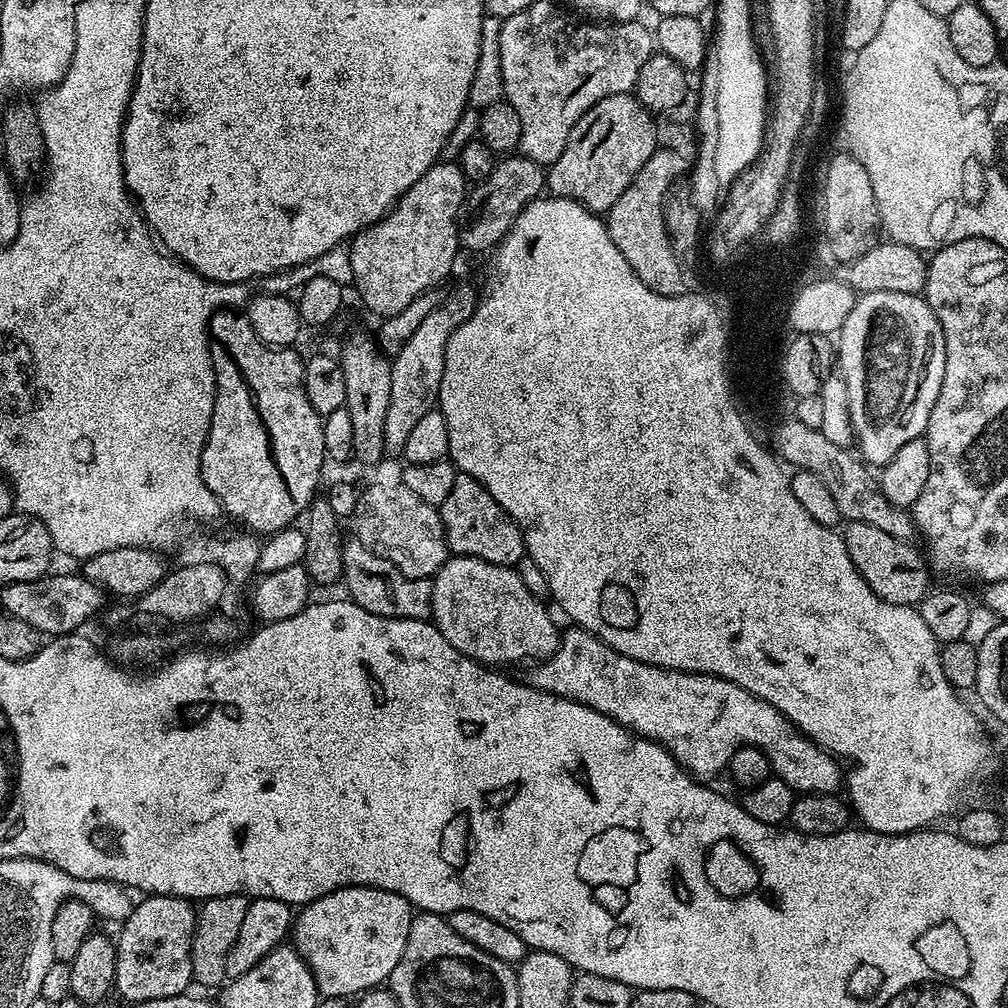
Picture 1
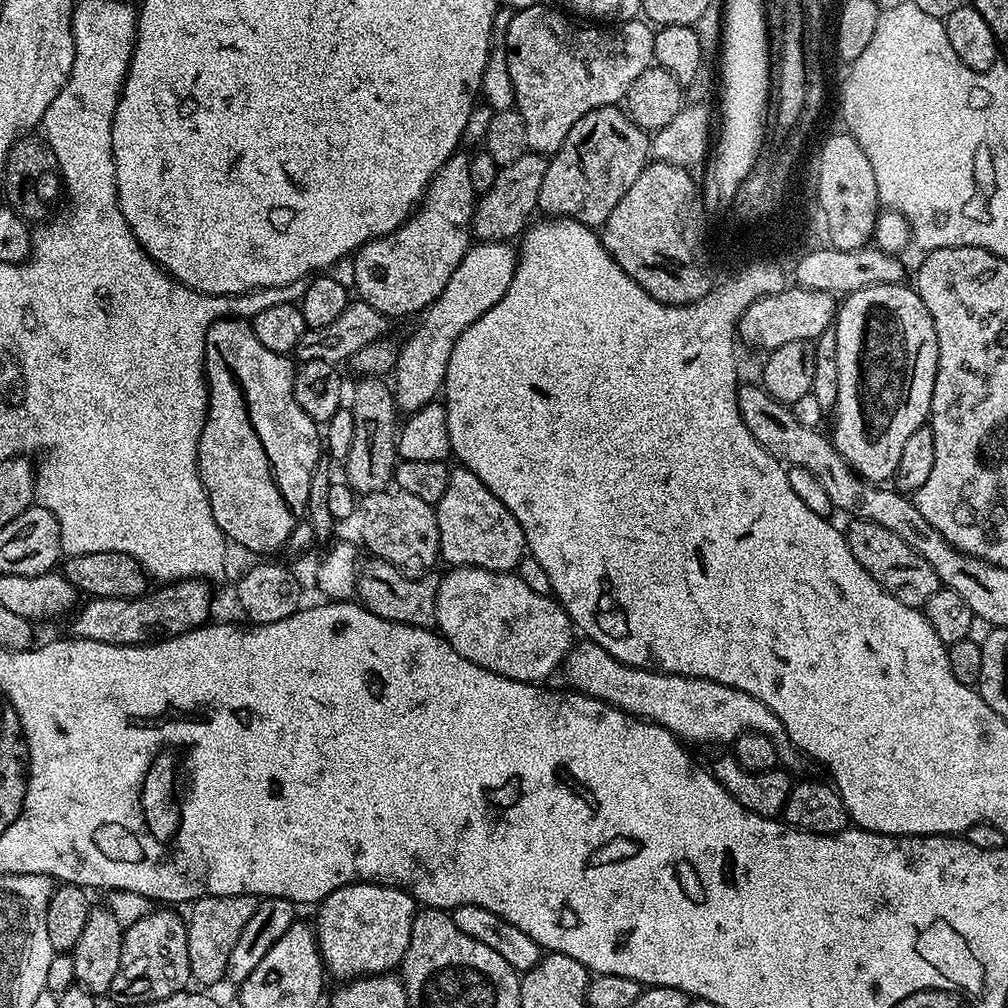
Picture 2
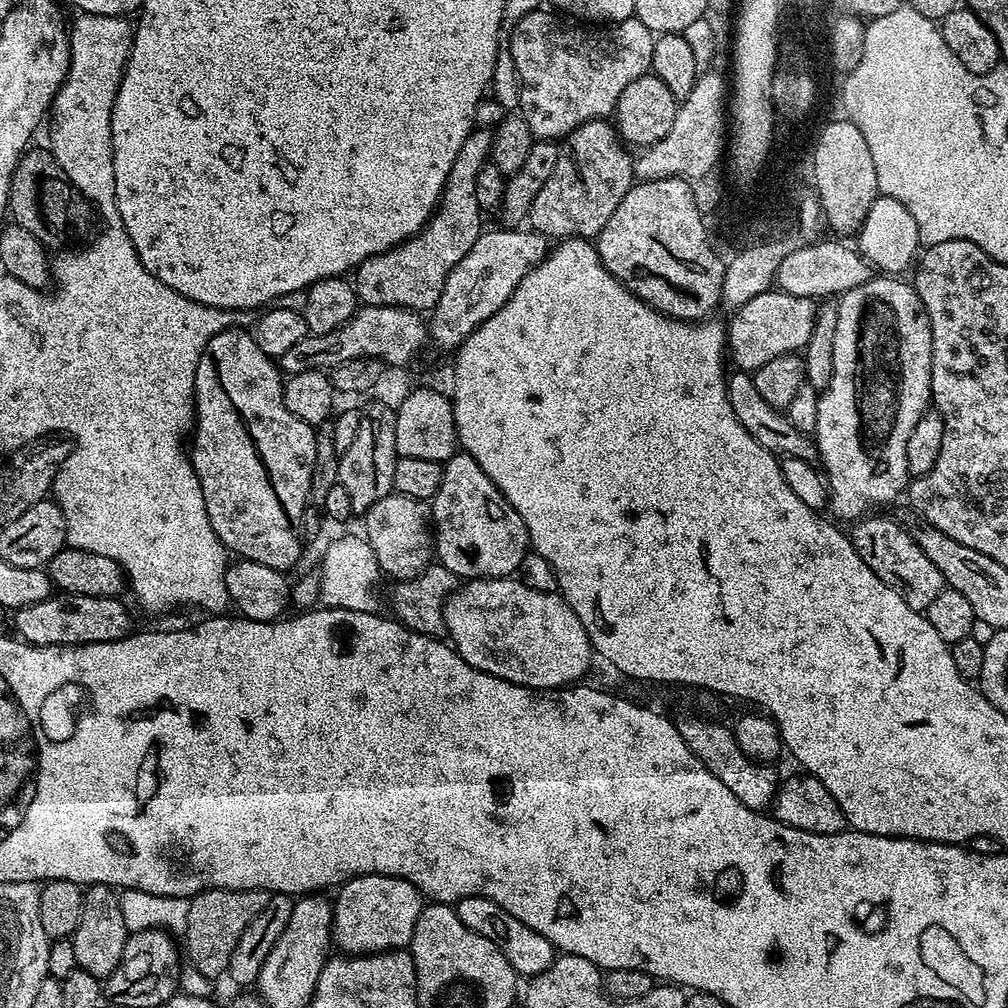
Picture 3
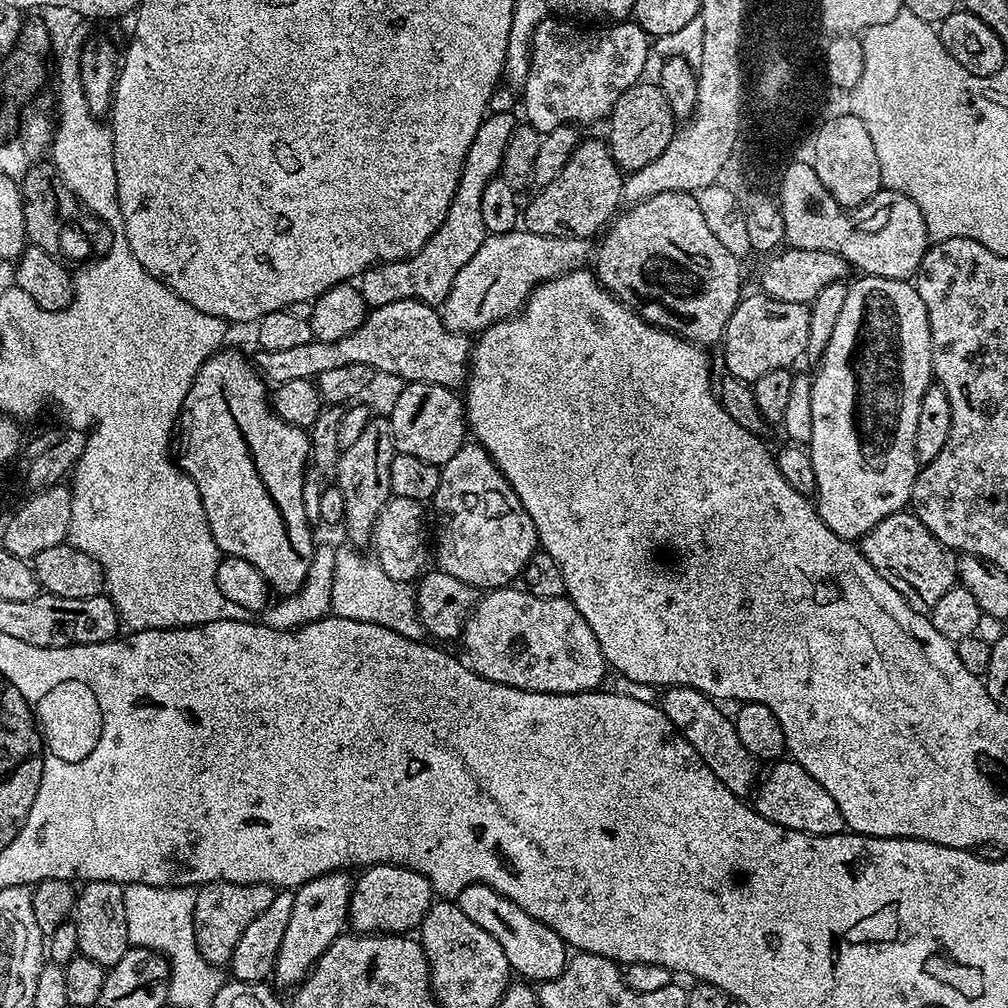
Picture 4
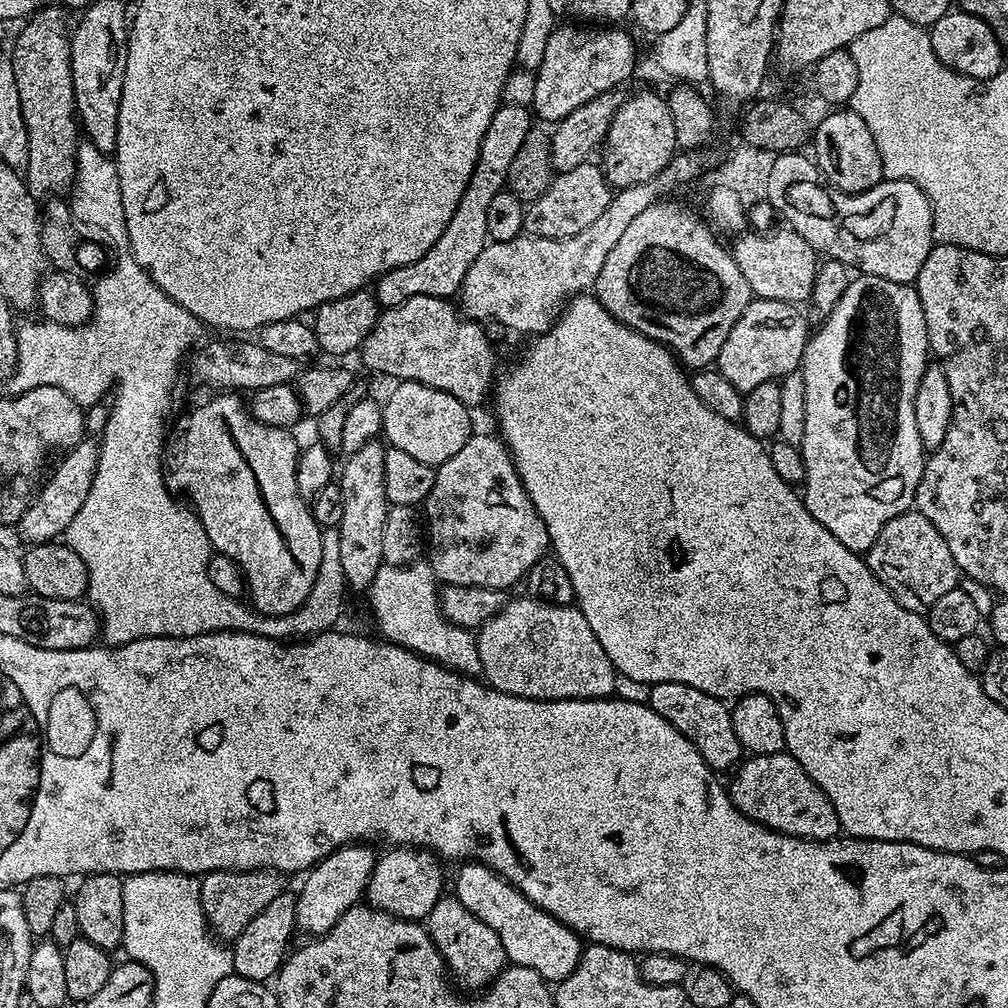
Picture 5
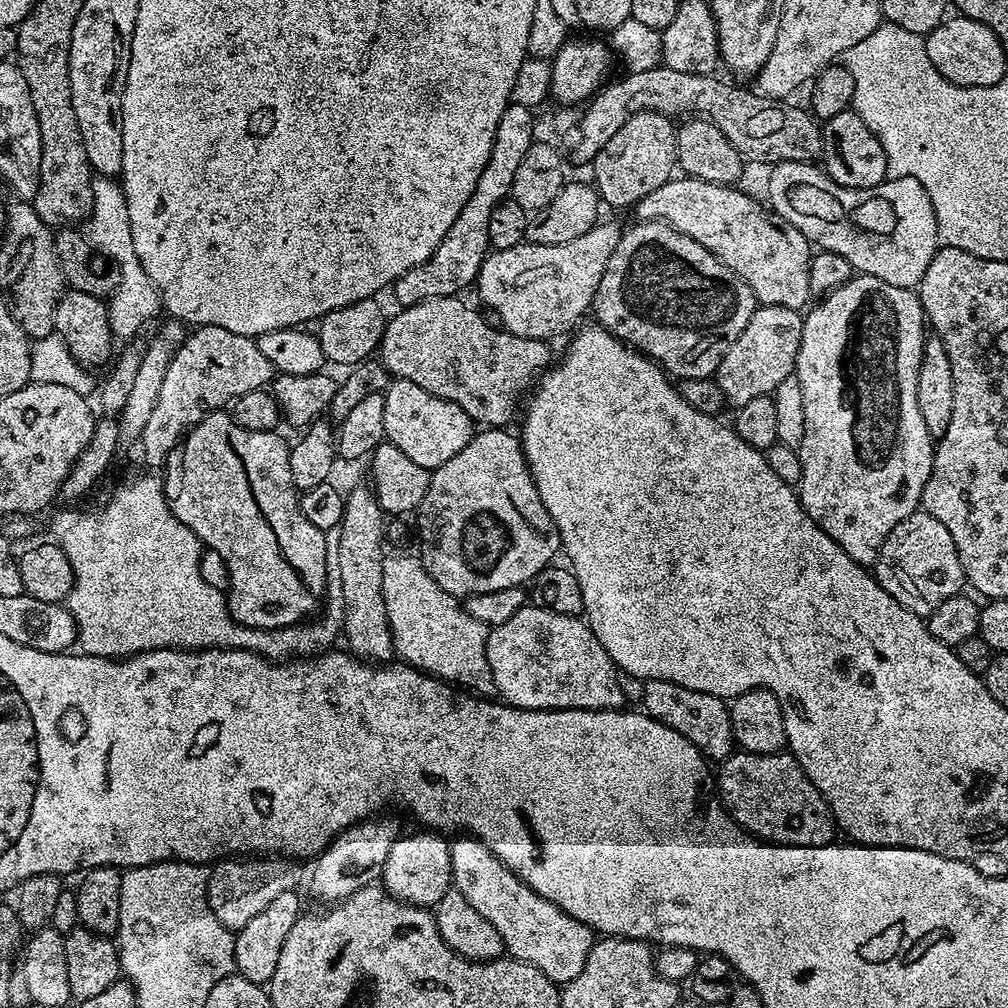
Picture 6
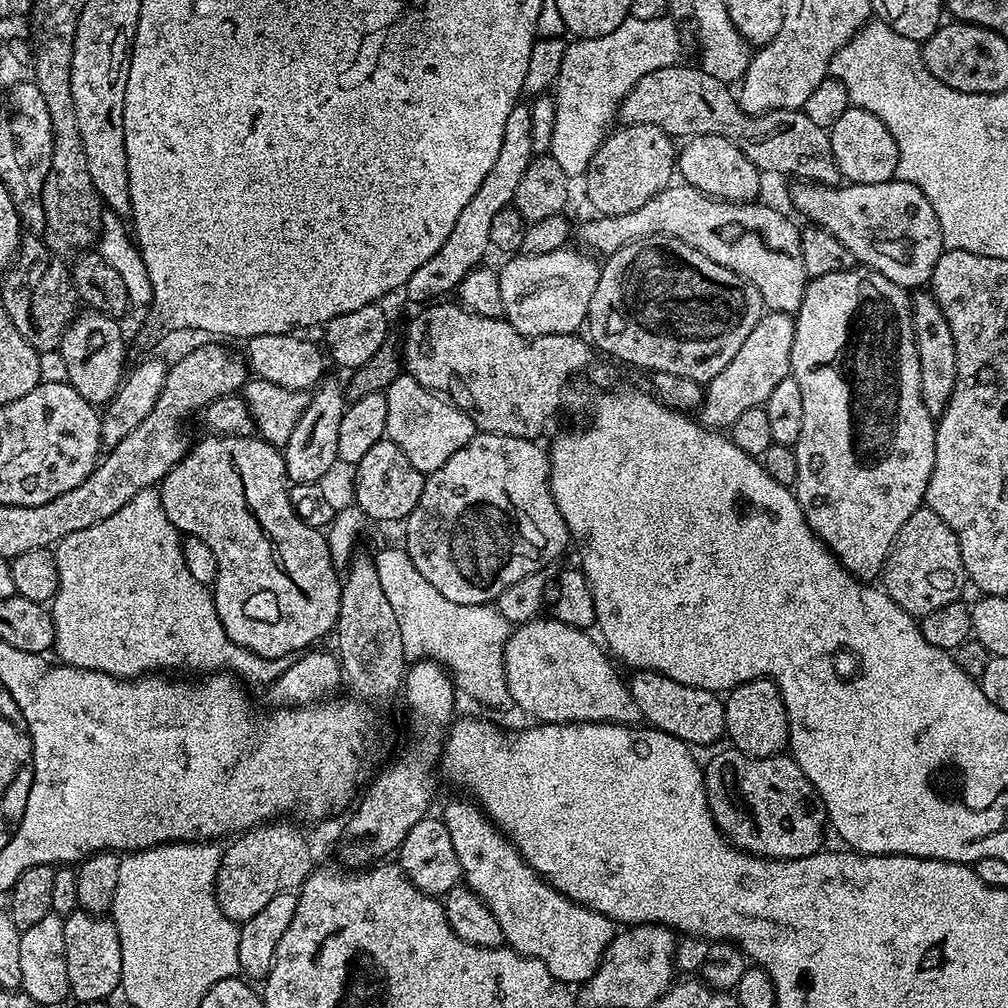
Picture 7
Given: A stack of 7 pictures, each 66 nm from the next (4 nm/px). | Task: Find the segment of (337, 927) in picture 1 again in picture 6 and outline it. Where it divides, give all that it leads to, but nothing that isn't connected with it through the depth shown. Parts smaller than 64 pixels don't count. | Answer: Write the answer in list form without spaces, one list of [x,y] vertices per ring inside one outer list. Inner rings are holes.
[[[432,830],[419,831],[413,836],[401,835],[394,842],[394,846],[390,846],[390,854],[384,863],[382,887],[403,904],[413,904],[419,908],[432,910],[438,902],[442,902],[442,894],[446,894],[452,888],[452,849],[443,835]]]

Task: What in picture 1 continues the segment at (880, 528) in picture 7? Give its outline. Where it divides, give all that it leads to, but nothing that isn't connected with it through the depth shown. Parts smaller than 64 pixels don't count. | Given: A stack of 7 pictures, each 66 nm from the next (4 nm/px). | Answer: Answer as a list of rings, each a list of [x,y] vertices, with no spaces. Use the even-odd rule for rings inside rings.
[[[866,292],[857,299],[854,310],[850,310],[850,314],[846,314],[846,322],[840,327],[838,339],[840,339],[840,344],[838,340],[838,372],[846,382],[846,392],[850,402],[850,422],[859,455],[869,465],[883,466],[890,462],[890,458],[894,458],[894,454],[898,454],[901,446],[906,446],[906,442],[921,439],[927,433],[930,410],[934,410],[934,402],[938,402],[938,390],[942,390],[942,378],[946,374],[946,338],[940,325],[940,319],[934,314],[934,310],[930,310],[923,295]]]

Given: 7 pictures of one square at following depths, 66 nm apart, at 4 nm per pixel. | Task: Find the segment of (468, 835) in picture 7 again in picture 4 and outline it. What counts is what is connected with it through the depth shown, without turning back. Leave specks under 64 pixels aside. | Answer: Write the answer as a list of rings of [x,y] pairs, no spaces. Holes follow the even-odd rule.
[[[471,884],[462,890],[462,894],[455,896],[454,903],[462,910],[462,914],[466,914],[466,918],[470,918],[470,922],[486,930],[486,934],[490,934],[490,938],[502,946],[508,967],[515,975],[516,972],[520,975],[517,977],[528,982],[553,980],[562,974],[568,964],[570,949],[564,940],[558,938],[550,926],[538,922],[538,918],[530,918],[526,910],[514,906],[510,898],[498,894],[498,890],[485,884]]]

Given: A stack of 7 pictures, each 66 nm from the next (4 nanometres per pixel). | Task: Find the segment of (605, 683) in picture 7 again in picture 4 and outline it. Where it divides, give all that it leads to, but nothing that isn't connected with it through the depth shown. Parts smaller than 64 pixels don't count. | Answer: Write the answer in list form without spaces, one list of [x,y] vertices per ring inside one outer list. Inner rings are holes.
[[[505,586],[485,591],[464,623],[462,645],[468,651],[470,667],[482,678],[498,682],[502,686],[514,686],[531,692],[590,692],[601,687],[604,680],[606,661],[594,630],[586,626],[586,618],[578,614],[571,600],[558,598],[538,598],[520,586]]]

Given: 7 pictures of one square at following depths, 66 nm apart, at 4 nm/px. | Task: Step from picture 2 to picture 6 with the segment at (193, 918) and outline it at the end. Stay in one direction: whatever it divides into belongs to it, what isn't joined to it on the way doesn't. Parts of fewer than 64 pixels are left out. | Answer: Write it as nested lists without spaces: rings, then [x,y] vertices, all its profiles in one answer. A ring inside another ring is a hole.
[[[225,858],[211,865],[208,874],[208,905],[224,928],[238,930],[250,922],[278,894],[297,887],[300,872],[288,858]]]

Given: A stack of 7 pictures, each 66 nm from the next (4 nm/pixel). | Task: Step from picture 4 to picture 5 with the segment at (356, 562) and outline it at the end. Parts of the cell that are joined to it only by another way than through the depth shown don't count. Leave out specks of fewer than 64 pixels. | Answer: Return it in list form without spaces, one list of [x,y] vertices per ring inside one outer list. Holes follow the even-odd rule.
[[[415,562],[407,567],[398,567],[383,563],[371,584],[367,585],[366,592],[372,616],[380,627],[379,635],[383,639],[417,652],[424,659],[449,668],[451,672],[473,678],[481,675],[482,662],[478,658],[476,637],[469,629],[454,626],[444,617],[438,581],[431,564]]]

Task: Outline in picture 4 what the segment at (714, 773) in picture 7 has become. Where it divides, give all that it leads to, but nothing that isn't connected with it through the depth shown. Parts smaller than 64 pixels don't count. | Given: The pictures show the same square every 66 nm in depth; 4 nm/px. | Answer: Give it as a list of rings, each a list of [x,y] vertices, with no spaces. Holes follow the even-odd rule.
[[[781,758],[769,768],[772,769],[763,773],[754,789],[754,807],[762,818],[811,836],[833,836],[845,831],[846,825],[834,798],[830,798],[830,794],[826,794],[826,790],[822,790],[822,786],[818,786],[818,782],[814,782],[806,770],[802,770],[797,760]]]

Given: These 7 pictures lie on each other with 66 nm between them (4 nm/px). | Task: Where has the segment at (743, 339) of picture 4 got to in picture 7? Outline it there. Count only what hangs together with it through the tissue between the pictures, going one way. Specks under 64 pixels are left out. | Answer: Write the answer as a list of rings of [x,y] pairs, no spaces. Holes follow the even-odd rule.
[[[765,311],[758,326],[754,326],[746,342],[742,342],[738,354],[730,358],[730,366],[726,366],[722,374],[707,381],[704,402],[698,409],[698,419],[705,428],[731,429],[745,410],[761,407],[766,398],[770,398],[774,386],[778,386],[778,382],[782,382],[782,378],[792,371],[795,329],[796,321],[789,313]]]

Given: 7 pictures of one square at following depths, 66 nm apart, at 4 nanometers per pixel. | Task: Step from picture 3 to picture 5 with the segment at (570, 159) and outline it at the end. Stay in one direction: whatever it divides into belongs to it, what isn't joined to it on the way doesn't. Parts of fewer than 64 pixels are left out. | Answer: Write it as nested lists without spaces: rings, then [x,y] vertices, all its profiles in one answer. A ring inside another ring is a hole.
[[[589,162],[569,172],[561,172],[540,197],[527,205],[524,232],[530,236],[553,236],[555,240],[578,234],[598,219],[613,195],[614,189],[604,177],[604,169],[599,163]]]

